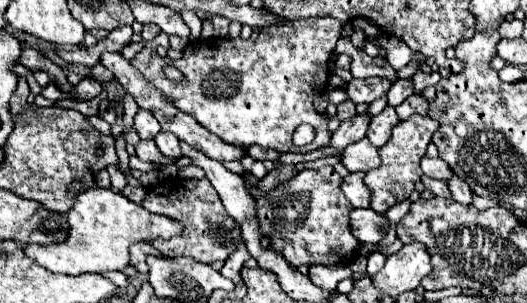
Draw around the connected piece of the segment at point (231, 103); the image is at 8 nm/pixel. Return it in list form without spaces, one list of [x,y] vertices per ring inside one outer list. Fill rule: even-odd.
[[[328,16],[296,20],[296,22],[280,18],[278,26],[262,28],[256,42],[242,40],[242,38],[196,40],[196,42],[188,44],[188,48],[184,50],[184,56],[180,60],[170,62],[182,72],[182,76],[184,76],[182,82],[172,82],[166,78],[166,74],[164,74],[166,58],[160,58],[154,48],[144,48],[142,52],[138,52],[132,60],[132,66],[138,72],[142,72],[144,78],[150,80],[158,90],[162,90],[164,96],[168,96],[168,100],[172,100],[172,104],[176,104],[182,112],[188,112],[190,116],[194,116],[206,130],[210,130],[224,142],[234,144],[234,146],[258,144],[262,148],[272,148],[276,152],[306,154],[306,152],[320,148],[320,144],[324,144],[324,140],[328,140],[328,136],[330,136],[328,118],[320,116],[314,110],[312,100],[326,90],[326,82],[330,76],[328,60],[340,38],[340,30],[342,30],[342,22],[332,20]],[[304,122],[308,122],[316,128],[316,136],[310,144],[298,148],[292,144],[292,134]]]

